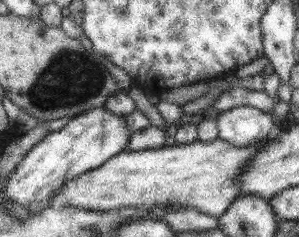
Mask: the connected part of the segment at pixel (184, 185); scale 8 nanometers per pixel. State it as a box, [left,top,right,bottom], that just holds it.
[51,124,282,219]

